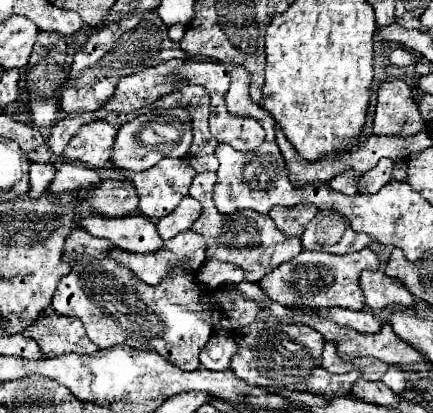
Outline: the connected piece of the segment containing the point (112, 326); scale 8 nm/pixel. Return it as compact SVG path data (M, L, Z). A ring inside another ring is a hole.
M76 229L66 237L64 257L70 261L72 271L58 283L52 299L56 313L78 317L90 341L100 349L128 345L158 351L180 369L198 369L198 355L212 335L212 311L206 295L209 290L198 283L194 275L184 273L180 265L172 269L160 287L150 287L130 269L104 255L104 251L112 247L110 241L92 237L84 229Z

